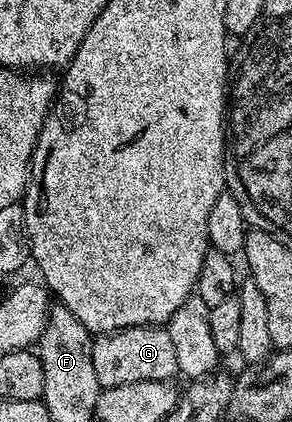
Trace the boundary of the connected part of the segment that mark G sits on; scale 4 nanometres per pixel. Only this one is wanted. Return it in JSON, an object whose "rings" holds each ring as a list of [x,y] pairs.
{"rings":[[[164,326],[156,327],[128,327],[122,331],[110,331],[107,335],[98,335],[94,338],[91,349],[91,362],[95,365],[95,377],[99,377],[102,389],[115,385],[131,385],[140,379],[147,381],[166,382],[178,374],[175,361],[175,345],[171,345],[171,337]]]}

